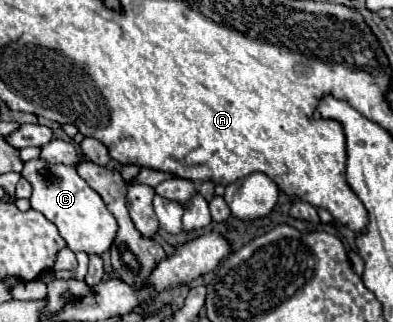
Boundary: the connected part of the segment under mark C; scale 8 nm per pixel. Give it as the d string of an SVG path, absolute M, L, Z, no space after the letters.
M38 158L38 160L24 162L24 168L20 174L32 184L32 196L30 196L32 208L42 212L52 224L56 224L60 236L66 240L72 252L86 252L86 254L102 256L104 252L110 250L118 232L118 222L108 212L100 194L94 192L78 176L78 172L72 166L48 164Z

